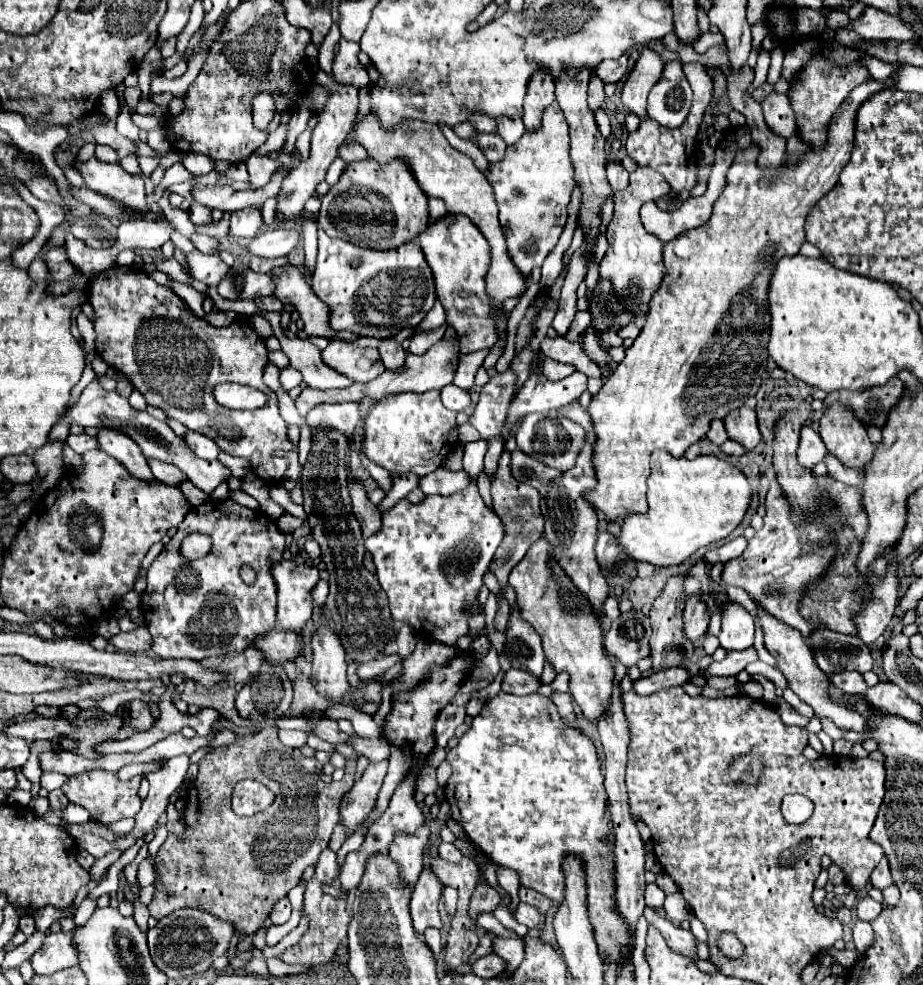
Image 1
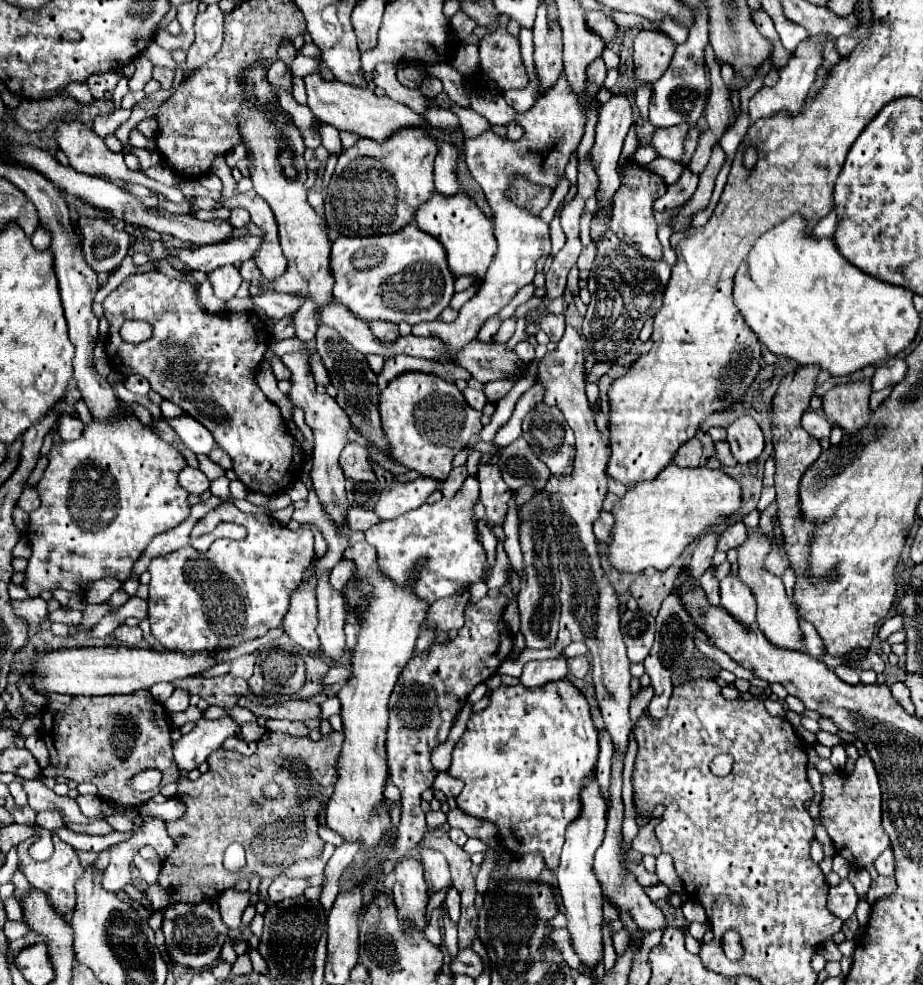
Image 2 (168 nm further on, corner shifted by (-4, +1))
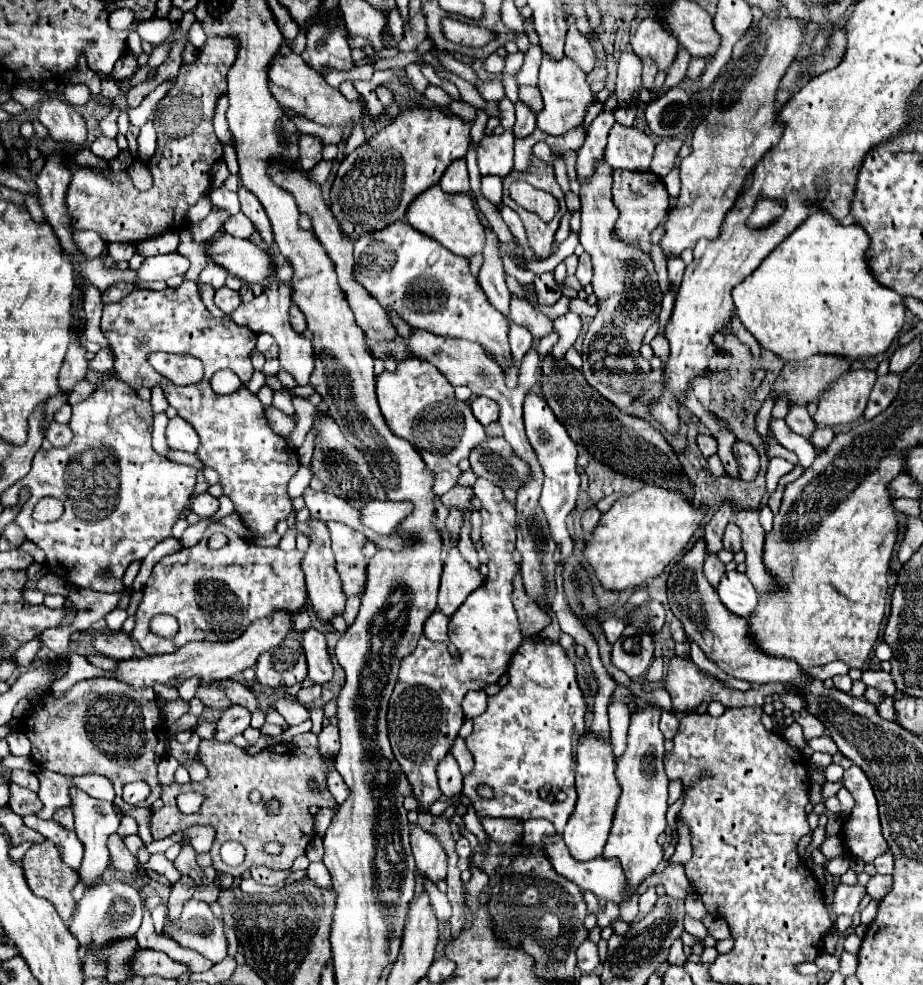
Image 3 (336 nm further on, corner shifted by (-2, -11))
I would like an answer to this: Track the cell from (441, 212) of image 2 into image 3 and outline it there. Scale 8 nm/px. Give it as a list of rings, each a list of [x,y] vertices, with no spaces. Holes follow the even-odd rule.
[[[435,184],[433,188],[427,188],[425,192],[421,192],[421,196],[417,196],[413,200],[413,204],[409,204],[405,218],[413,228],[435,238],[447,250],[451,250],[459,256],[471,258],[473,254],[479,254],[483,250],[485,228],[477,216],[475,204],[469,194],[447,194],[441,190],[439,184]]]

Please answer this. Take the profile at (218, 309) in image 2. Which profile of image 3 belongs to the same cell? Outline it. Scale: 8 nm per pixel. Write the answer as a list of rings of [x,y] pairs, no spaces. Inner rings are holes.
[[[207,256],[207,266],[201,270],[199,280],[205,282],[205,284],[211,284],[213,288],[221,288],[221,286],[225,286],[225,278],[227,278],[225,268],[219,268],[219,264],[215,264],[215,262]]]

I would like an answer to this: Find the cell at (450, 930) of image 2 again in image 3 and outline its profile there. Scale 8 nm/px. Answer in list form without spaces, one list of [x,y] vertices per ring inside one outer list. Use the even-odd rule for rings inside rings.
[[[423,878],[423,888],[425,888],[425,892],[429,894],[429,900],[431,900],[431,906],[435,908],[437,920],[439,920],[439,922],[449,922],[451,904],[449,904],[445,892],[441,892],[441,890],[437,888],[437,884],[433,884],[433,882],[427,880],[427,878]]]

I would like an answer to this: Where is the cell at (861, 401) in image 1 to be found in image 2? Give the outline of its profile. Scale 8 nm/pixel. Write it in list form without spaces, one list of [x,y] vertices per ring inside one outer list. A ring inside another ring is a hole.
[[[891,358],[891,360],[883,362],[877,368],[875,376],[871,378],[871,390],[877,392],[877,390],[899,384],[905,378],[905,372],[907,372],[907,366],[905,366],[905,360],[901,360],[901,358]]]

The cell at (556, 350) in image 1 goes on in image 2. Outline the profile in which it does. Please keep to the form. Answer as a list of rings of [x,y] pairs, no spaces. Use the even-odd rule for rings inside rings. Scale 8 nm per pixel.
[[[529,312],[527,316],[531,316],[531,320],[537,320],[537,322],[541,324],[543,332],[549,334],[549,340],[551,340],[551,342],[559,342],[559,340],[561,340],[561,334],[563,334],[563,330],[565,330],[565,316],[563,316],[563,314],[559,314],[559,316],[555,316],[555,314],[539,316],[539,314],[535,314],[535,312]]]

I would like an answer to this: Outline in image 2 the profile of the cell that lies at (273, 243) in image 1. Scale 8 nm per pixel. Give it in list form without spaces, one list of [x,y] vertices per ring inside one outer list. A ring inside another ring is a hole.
[[[235,236],[219,244],[207,244],[199,246],[195,252],[189,248],[169,248],[169,254],[177,256],[189,270],[201,270],[201,272],[211,272],[219,266],[225,264],[235,264],[235,262],[245,262],[251,260],[261,244],[265,242],[263,236]]]

